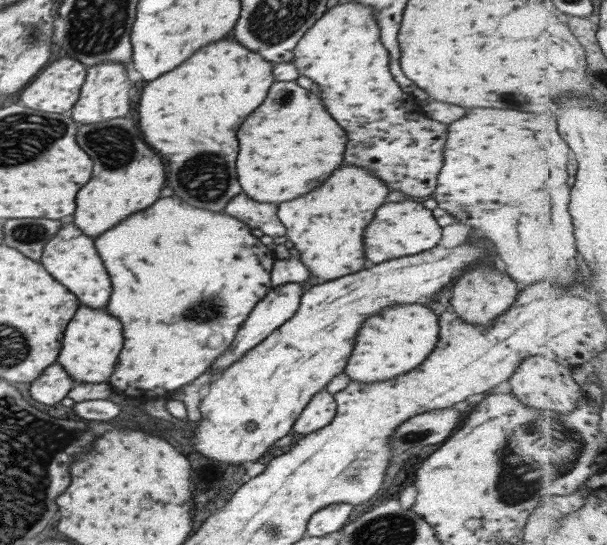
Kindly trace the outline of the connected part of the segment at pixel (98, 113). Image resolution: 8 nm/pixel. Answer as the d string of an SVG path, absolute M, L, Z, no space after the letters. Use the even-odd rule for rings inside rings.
M103 61L93 67L86 67L86 76L79 88L78 98L71 106L70 118L80 125L93 125L107 119L123 117L129 111L129 98L133 91L133 82L127 77L123 65Z

